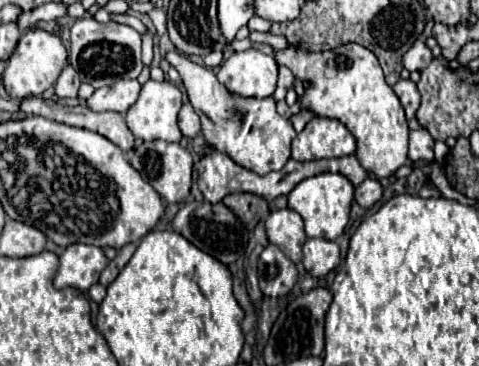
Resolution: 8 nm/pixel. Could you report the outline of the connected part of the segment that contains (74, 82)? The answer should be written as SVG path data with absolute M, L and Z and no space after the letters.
M66 66L56 82L56 96L64 98L64 100L74 100L78 96L78 88L80 88L80 78L78 72L72 66Z

